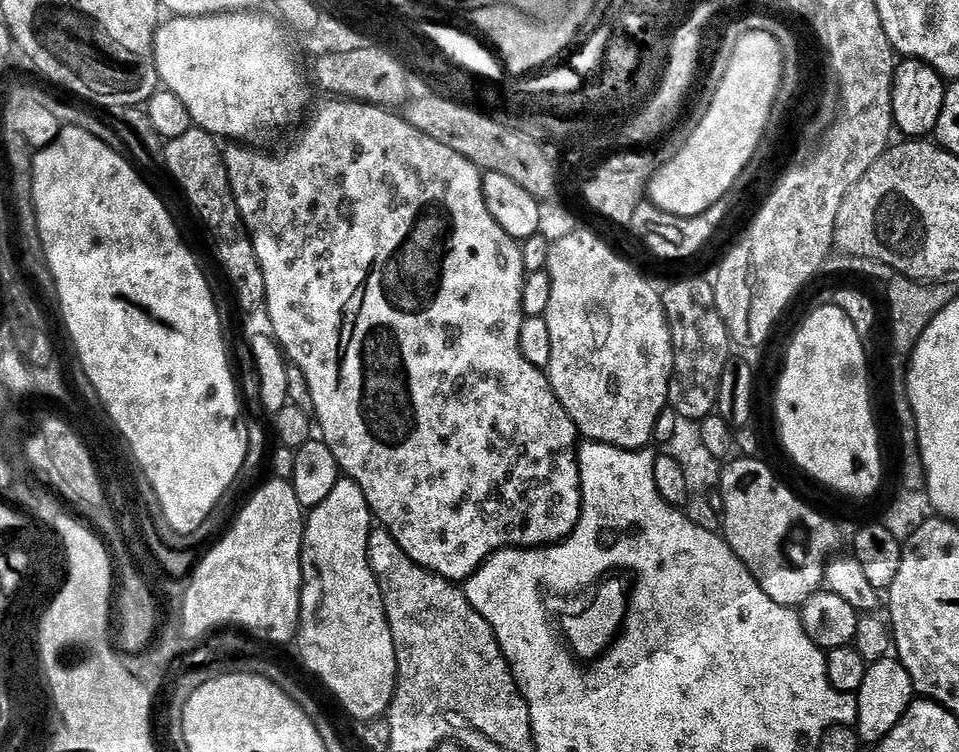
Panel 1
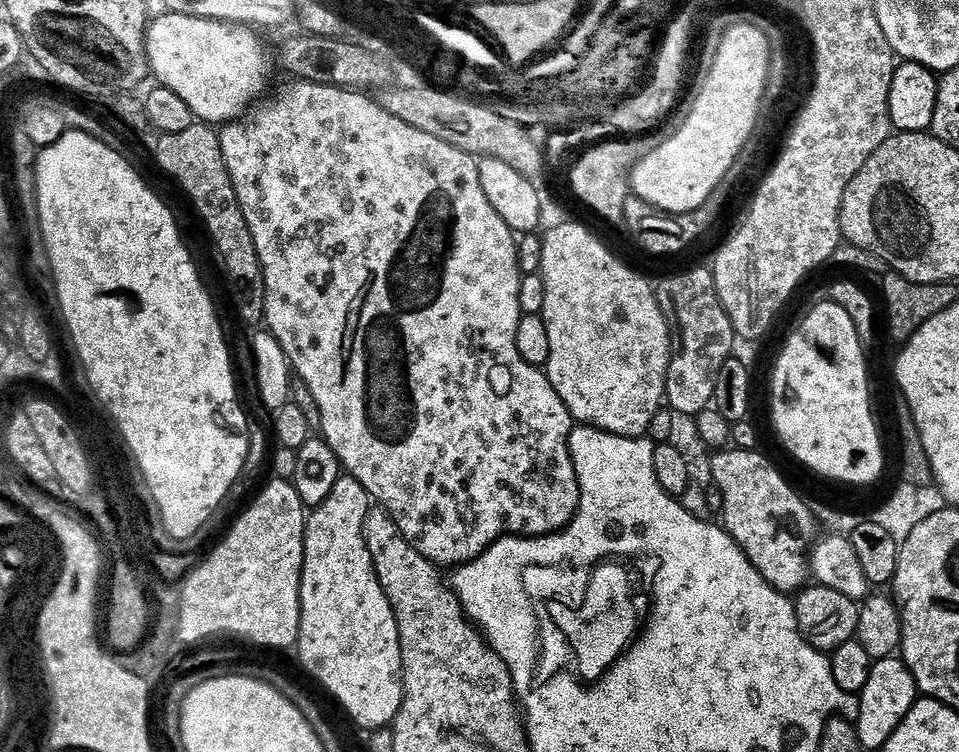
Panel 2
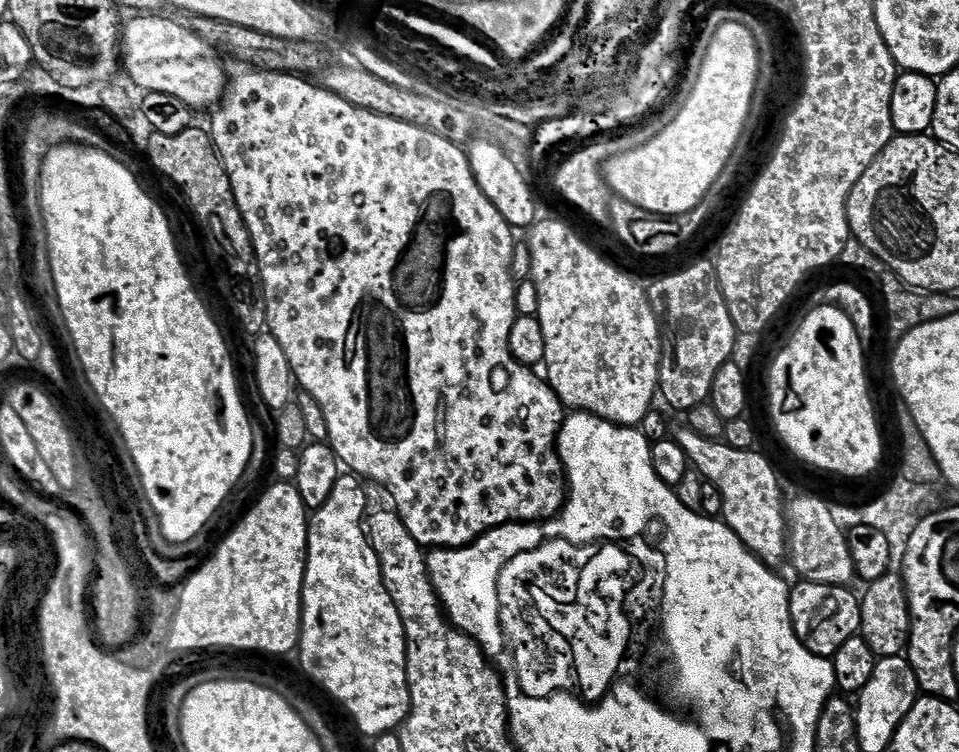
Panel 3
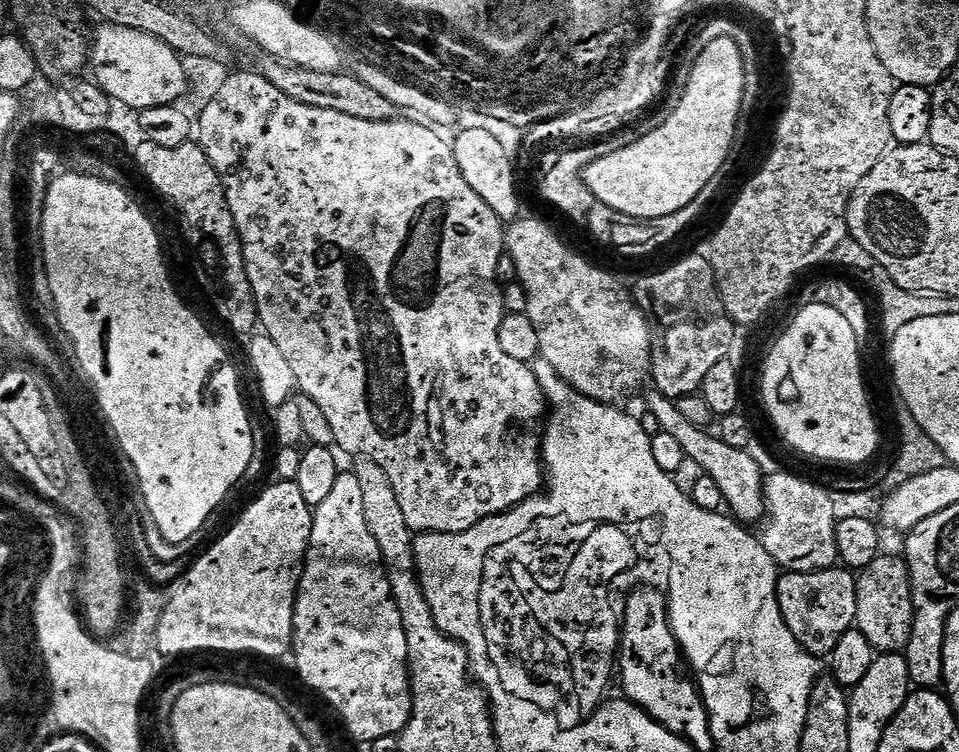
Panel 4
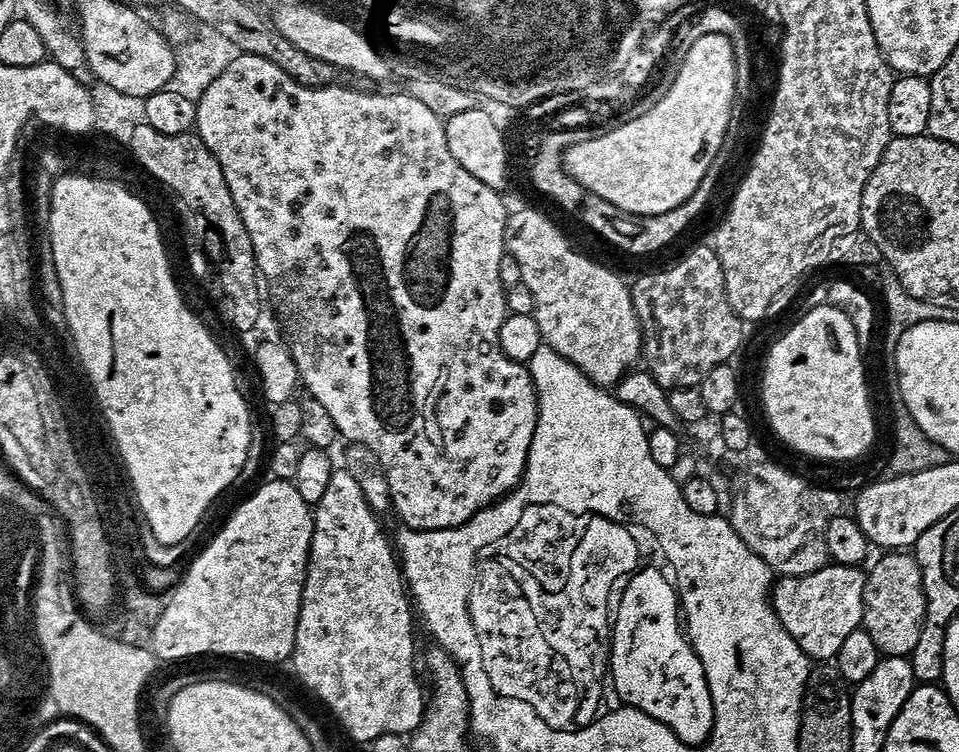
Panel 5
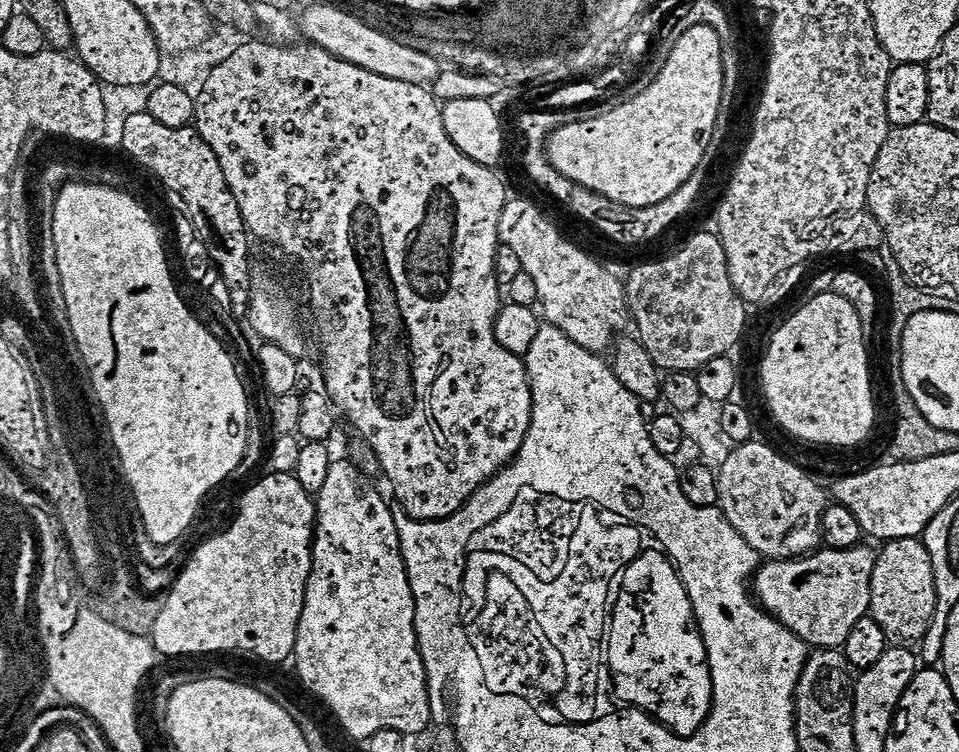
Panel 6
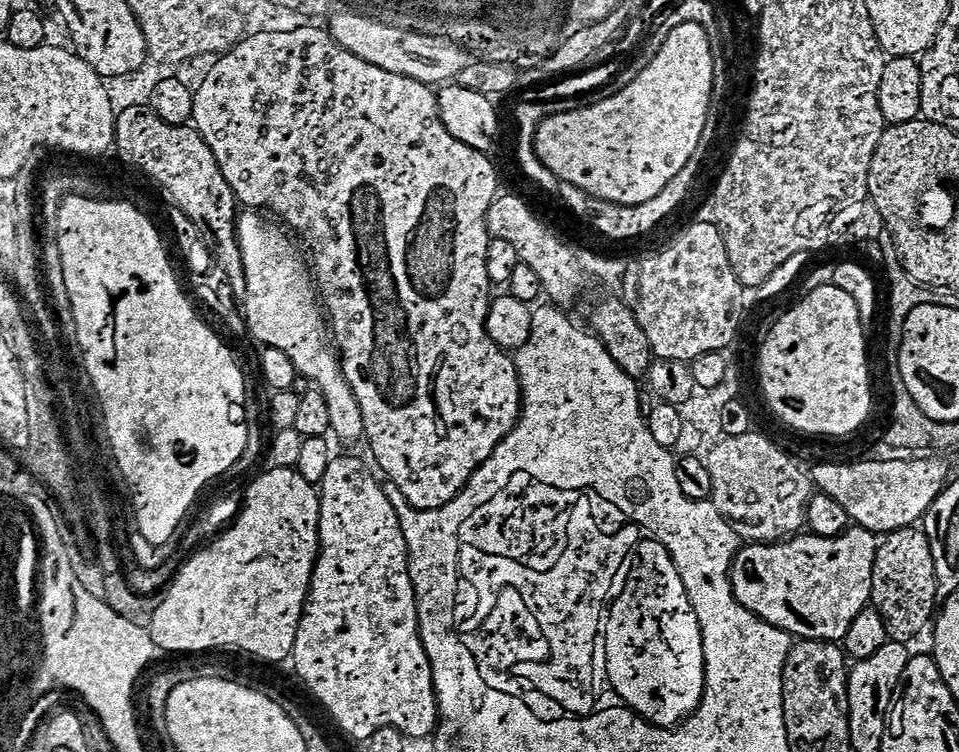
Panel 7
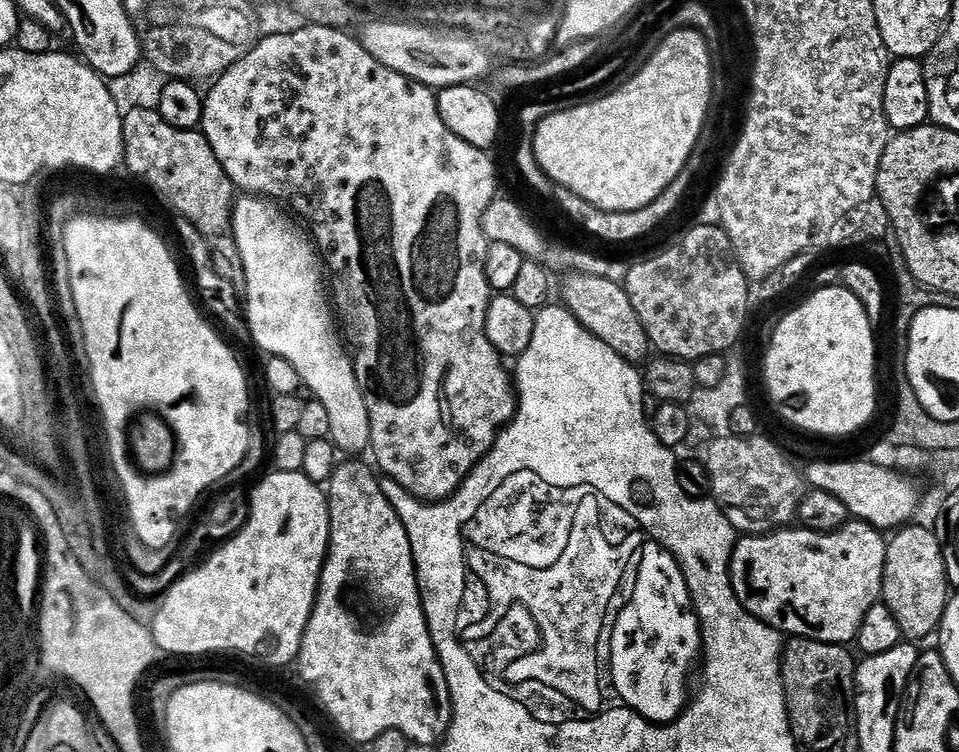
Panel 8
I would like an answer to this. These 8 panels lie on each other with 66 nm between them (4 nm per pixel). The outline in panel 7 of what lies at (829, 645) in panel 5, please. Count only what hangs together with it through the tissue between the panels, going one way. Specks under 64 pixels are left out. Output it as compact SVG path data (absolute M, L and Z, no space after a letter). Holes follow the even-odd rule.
M859 526L834 538L822 538L811 534L797 534L783 542L767 544L749 543L741 547L732 563L732 593L746 610L770 626L787 632L797 641L827 640L842 642L853 624L872 601L871 583L874 577L874 562L878 558L881 541L877 533Z

